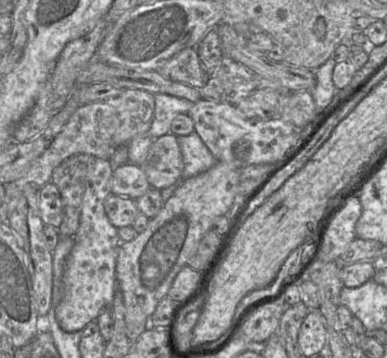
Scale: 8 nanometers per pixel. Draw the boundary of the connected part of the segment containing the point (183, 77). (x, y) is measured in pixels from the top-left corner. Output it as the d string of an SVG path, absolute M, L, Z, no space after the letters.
M195 47L185 48L163 64L157 72L165 79L200 89L210 76L203 70Z

